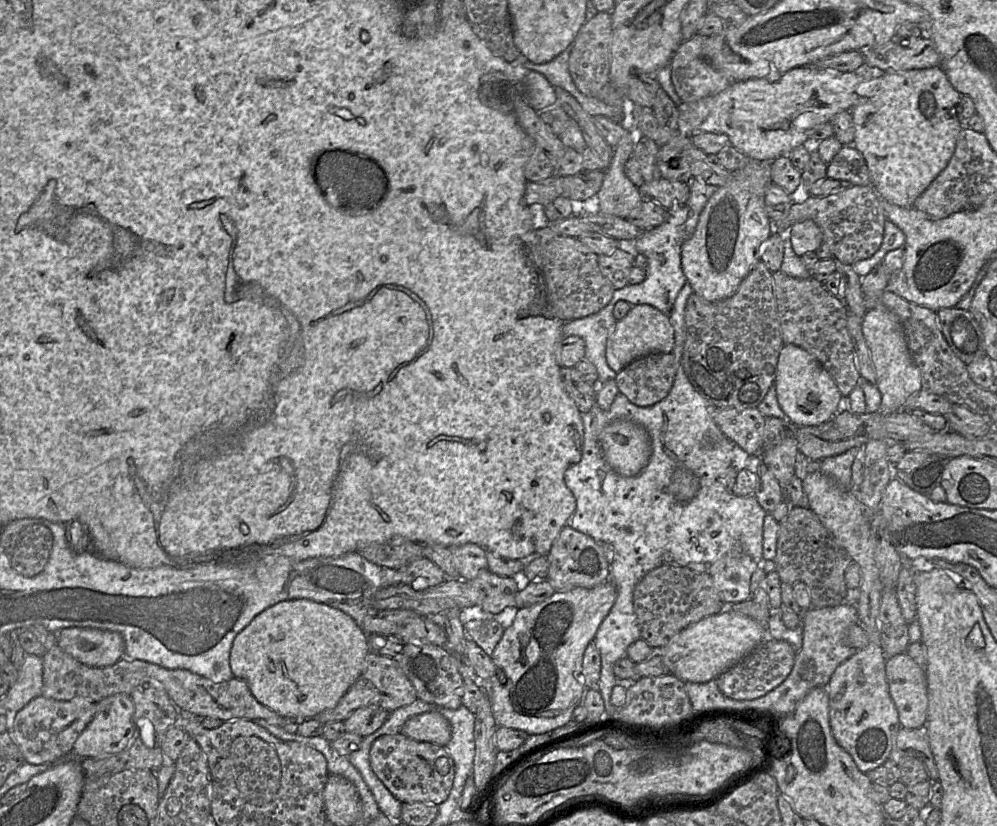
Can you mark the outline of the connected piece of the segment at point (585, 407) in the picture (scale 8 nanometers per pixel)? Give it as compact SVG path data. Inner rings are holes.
M561 367L562 384L581 414L591 410L596 403L597 386L581 378L575 367Z

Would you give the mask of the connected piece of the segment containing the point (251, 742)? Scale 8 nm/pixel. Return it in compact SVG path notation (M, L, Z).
M238 736L230 746L229 769L240 795L254 805L269 803L276 796L281 783L281 764L272 745L257 736Z

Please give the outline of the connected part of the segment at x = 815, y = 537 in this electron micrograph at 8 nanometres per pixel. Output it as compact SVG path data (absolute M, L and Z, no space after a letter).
M791 506L779 525L774 562L780 580L791 585L797 582L805 583L809 588L812 608L841 605L847 596L845 570L853 561L849 553L836 542L809 508Z

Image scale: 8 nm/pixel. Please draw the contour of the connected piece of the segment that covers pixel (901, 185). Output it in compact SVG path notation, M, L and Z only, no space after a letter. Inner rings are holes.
M941 66L926 69L913 69L907 71L884 72L879 79L878 92L868 98L864 103L853 106L850 110L854 124L853 146L862 154L871 177L871 186L874 188L879 197L900 207L912 207L916 198L929 186L934 178L947 165L955 149L958 134L962 128L957 118L957 105L960 99L960 93L949 82Z

